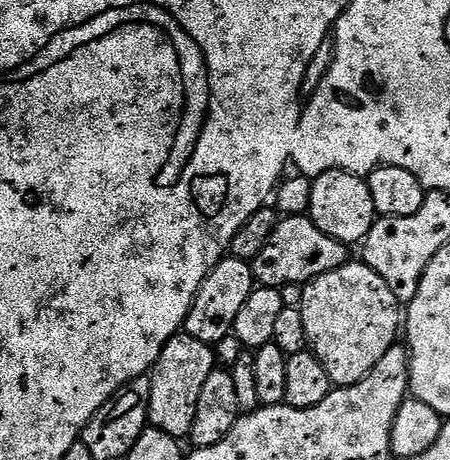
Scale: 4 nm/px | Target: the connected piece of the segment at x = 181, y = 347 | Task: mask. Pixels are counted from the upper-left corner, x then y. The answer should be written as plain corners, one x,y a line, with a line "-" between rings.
179,332
167,340
149,375
152,384
149,425
153,429
163,430
168,436
179,440
189,435
196,420
196,404
200,400
204,380
208,380
208,376
216,368
214,353
215,347
204,344
185,332

